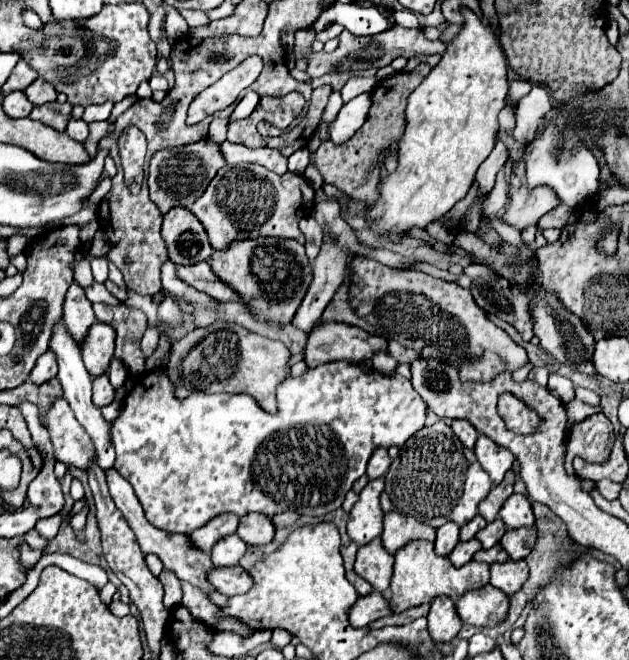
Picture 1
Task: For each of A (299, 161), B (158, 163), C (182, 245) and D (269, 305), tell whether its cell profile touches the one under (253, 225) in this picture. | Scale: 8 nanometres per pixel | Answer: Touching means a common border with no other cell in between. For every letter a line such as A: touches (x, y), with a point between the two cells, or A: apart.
A: touches (294, 173)
B: touches (207, 185)
C: touches (204, 228)
D: touches (261, 237)

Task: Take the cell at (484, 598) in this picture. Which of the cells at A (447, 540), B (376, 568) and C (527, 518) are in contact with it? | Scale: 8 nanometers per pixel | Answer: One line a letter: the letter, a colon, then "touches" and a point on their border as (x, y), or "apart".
A: apart
B: apart
C: apart

